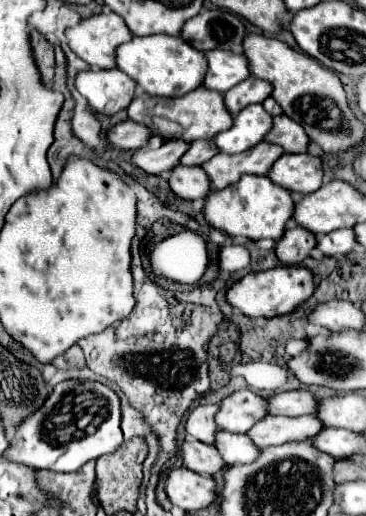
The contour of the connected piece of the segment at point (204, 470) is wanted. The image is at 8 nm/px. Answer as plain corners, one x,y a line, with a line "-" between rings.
197,439
183,441
183,463
195,473
201,475
215,475
217,471
223,471
227,465
221,457
221,453
215,449
215,445
199,443

